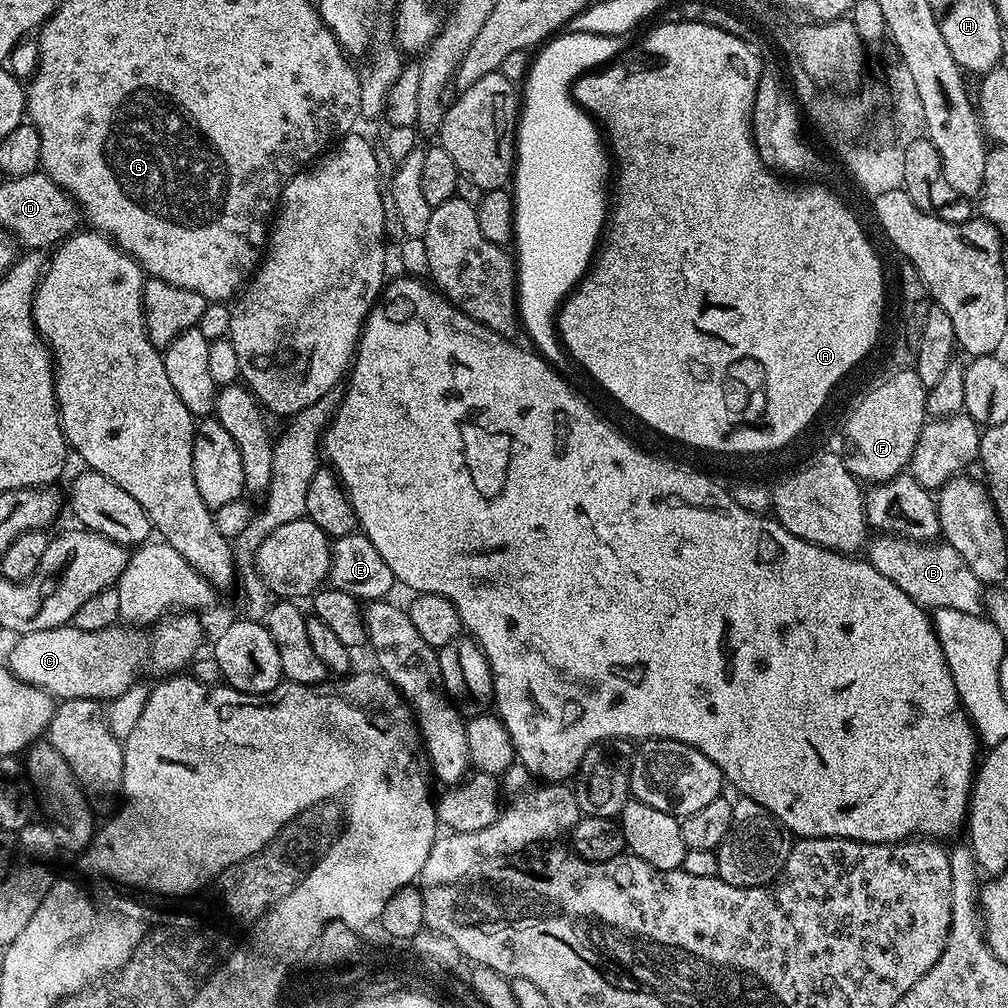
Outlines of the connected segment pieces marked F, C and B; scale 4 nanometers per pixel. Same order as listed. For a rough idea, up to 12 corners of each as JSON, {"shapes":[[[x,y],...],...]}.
{"shapes":[[[896,370],[844,424],[850,474],[869,485],[911,465],[928,389]],[[196,614],[15,637],[6,667],[57,701],[116,700],[196,660]],[[875,535],[866,559],[920,607],[979,615],[984,586],[946,542]]]}

